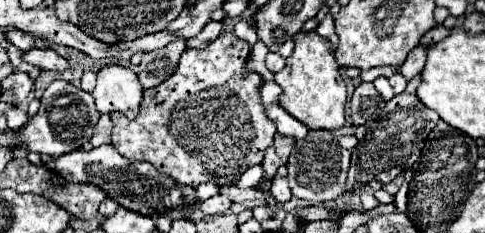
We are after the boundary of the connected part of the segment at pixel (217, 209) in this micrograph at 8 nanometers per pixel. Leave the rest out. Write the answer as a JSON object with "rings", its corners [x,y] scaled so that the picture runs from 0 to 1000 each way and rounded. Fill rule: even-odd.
{"rings":[[[449,833],[414,867],[410,884],[423,918],[464,918],[472,893],[476,893],[476,858],[466,837]]]}

